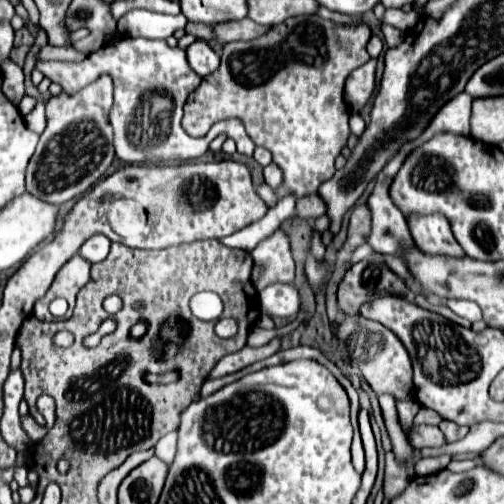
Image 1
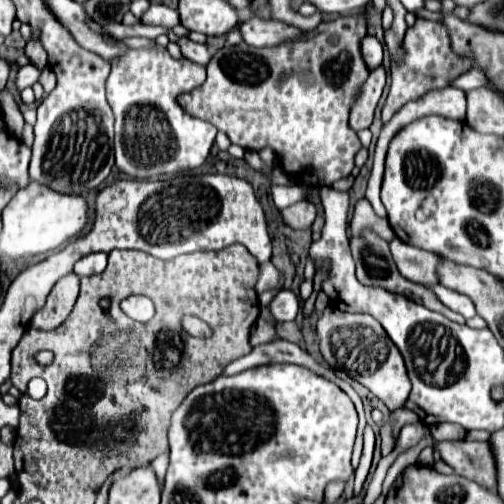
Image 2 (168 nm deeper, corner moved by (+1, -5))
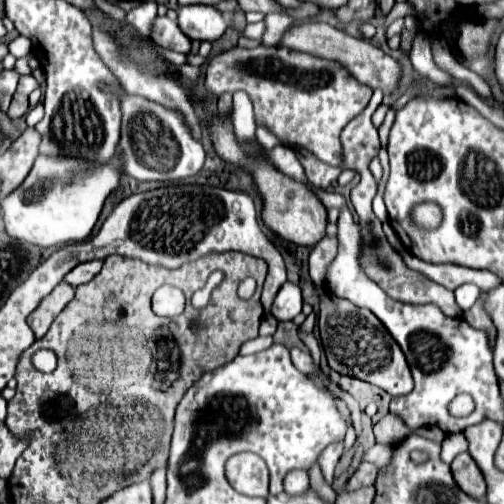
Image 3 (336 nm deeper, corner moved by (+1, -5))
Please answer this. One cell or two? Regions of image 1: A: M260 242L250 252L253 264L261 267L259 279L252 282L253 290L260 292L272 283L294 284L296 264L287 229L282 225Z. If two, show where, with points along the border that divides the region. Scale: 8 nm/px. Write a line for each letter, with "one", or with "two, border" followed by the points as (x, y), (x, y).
A: one

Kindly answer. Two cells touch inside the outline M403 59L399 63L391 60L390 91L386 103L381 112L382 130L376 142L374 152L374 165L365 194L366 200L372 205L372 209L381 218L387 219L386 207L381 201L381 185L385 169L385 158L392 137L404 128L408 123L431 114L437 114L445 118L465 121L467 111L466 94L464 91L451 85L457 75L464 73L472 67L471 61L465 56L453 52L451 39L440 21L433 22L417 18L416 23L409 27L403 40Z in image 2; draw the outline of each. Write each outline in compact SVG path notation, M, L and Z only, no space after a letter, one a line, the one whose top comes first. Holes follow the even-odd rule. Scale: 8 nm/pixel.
M418 17L416 23L406 31L403 40L403 51L403 59L399 63L395 63L394 60L390 61L392 83L381 112L382 123L389 122L394 113L407 102L423 97L428 91L450 86L453 79L457 78L457 75L472 67L468 58L453 52L448 31L440 21L433 22Z
M452 85L446 86L444 88L439 88L437 90L428 91L424 94L423 97L418 98L417 100L407 102L404 106L401 106L400 110L397 110L396 113L392 116L392 119L389 119L389 122L384 123L380 136L376 142L376 150L374 152L374 165L371 170L370 179L368 180L368 186L365 194L366 200L372 205L372 209L381 218L387 219L386 207L381 201L381 185L383 184L383 175L385 169L385 158L387 155L387 150L389 148L389 142L392 140L392 137L400 131L401 128L404 128L408 123L415 122L416 119L423 118L423 116L428 116L431 114L437 114L445 118L456 119L459 121L465 121L467 111L467 101L466 94L464 91L454 88Z

